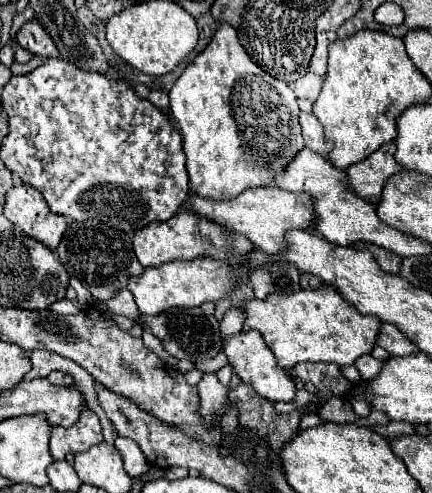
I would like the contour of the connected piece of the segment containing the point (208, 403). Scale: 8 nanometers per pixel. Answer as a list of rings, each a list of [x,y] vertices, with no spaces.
[[[205,373],[203,379],[197,385],[199,395],[201,395],[201,415],[203,417],[211,417],[213,413],[221,415],[223,407],[225,407],[225,395],[227,395],[227,387],[219,383],[219,379],[213,373]]]

